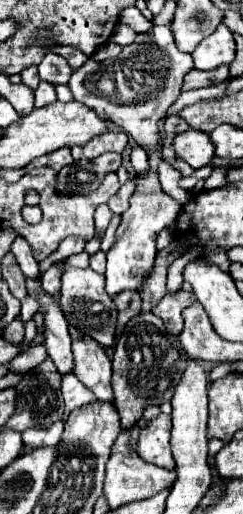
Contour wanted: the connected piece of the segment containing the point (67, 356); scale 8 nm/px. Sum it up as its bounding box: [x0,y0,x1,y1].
[26,279,74,375]

